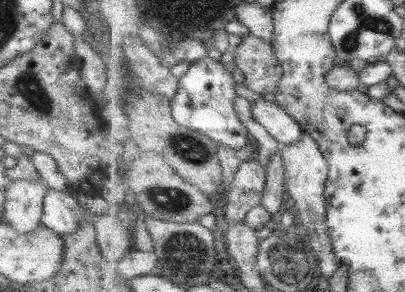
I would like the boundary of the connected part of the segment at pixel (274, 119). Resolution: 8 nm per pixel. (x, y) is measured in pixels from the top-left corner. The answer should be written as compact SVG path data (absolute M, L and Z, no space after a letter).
M263 98L255 100L252 115L270 133L274 142L281 145L298 144L298 140L305 135L300 125L275 102L270 103Z

